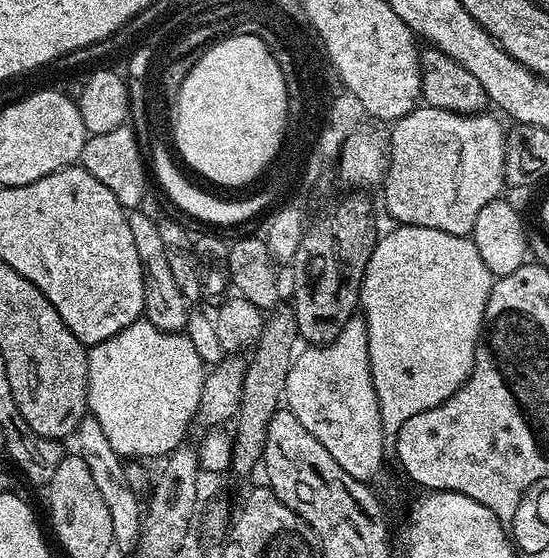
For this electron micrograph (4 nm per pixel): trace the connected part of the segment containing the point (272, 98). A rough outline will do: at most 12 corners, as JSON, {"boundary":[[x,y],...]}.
{"boundary":[[229,40],[188,77],[179,159],[242,189],[286,140],[277,53]]}

